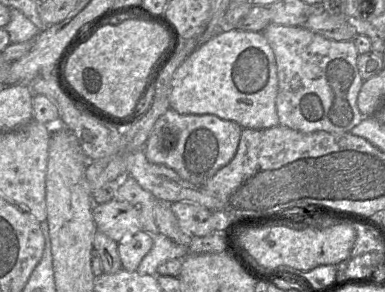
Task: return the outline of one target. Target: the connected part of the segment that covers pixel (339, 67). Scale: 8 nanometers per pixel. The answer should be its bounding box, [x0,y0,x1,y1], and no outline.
[263,23,364,133]

